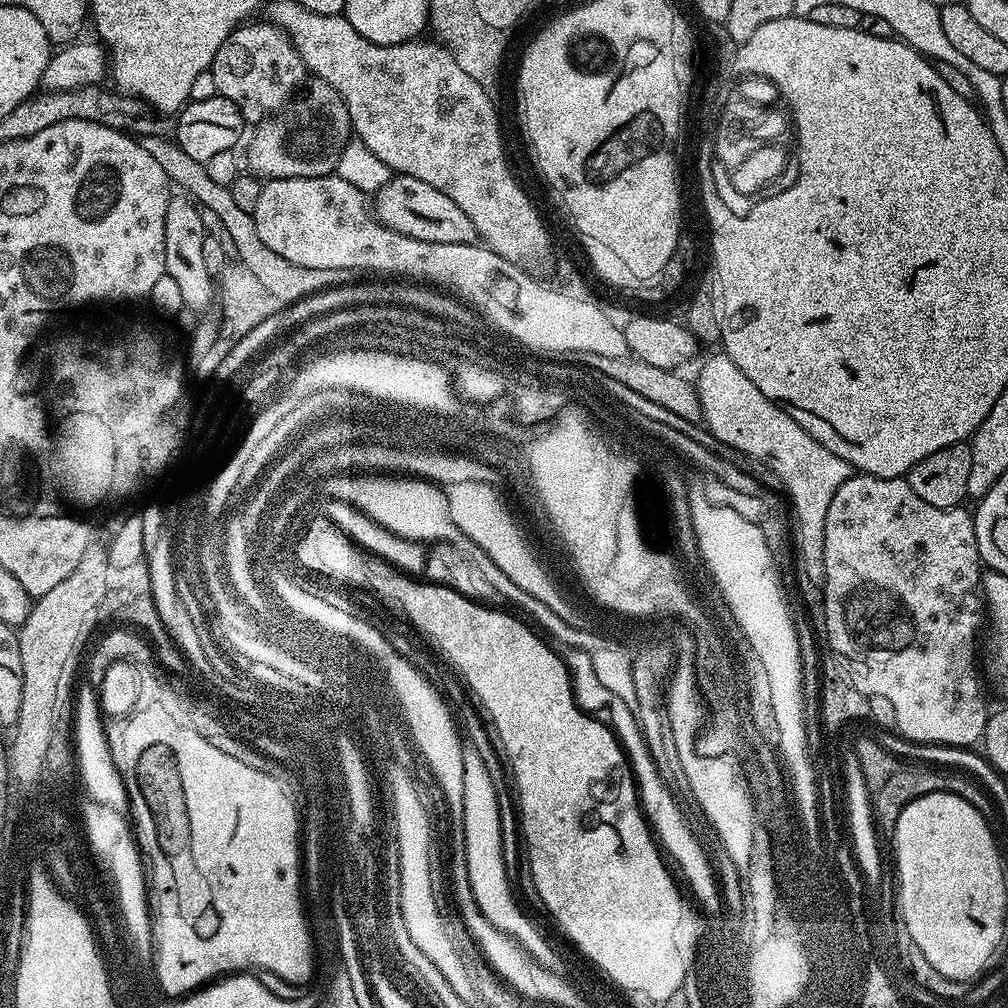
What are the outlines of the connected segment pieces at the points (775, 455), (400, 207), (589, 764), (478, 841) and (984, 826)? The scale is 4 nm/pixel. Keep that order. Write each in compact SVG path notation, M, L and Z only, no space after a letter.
M727 354L712 356L700 368L700 377L695 377L696 397L700 399L700 415L703 423L708 423L708 428L712 431L712 436L716 440L721 440L724 444L729 444L732 448L737 448L740 452L745 452L748 456L753 456L756 460L768 464L768 468L784 483L787 499L790 501L790 508L796 511L796 520L800 525L794 528L794 548L798 553L798 564L802 569L802 575L810 578L813 583L816 580L824 580L824 539L826 538L826 510L830 510L830 501L844 482L854 474L852 465L847 464L838 454L830 454L822 442L810 438L806 430L785 408L781 408L776 401L766 398L742 370L730 359Z
M393 175L375 193L374 211L376 217L390 230L406 234L410 238L418 238L422 242L474 244L478 240L474 222L470 222L465 209L454 206L454 202L450 202L450 198L442 194L442 190L434 190L430 182L422 182L413 176Z
M313 526L313 533L300 544L300 558L305 560L309 569L319 569L319 571L330 574L336 579L336 584L349 584L352 588L365 588L365 590L376 589L386 599L397 601L402 606L403 619L406 618L420 632L425 632L432 639L432 644L445 656L447 663L453 668L464 671L464 676L468 676L468 684L476 684L475 692L480 692L484 696L484 704L488 704L486 714L493 728L496 730L496 739L500 741L500 747L507 763L510 765L510 776L514 781L514 792L518 797L518 807L520 809L520 827L524 834L524 843L528 846L528 865L532 871L531 887L535 894L543 894L544 900L552 903L555 916L560 916L560 921L568 924L568 931L576 935L578 946L585 950L589 961L593 960L601 968L603 975L611 981L613 985L622 982L628 988L640 989L644 995L644 1000L660 1000L666 1002L671 998L680 977L685 972L688 965L688 955L690 955L690 945L688 936L693 931L693 923L688 920L689 905L680 897L680 892L676 889L676 884L672 881L672 876L668 873L669 865L650 831L650 825L641 809L638 799L638 789L636 781L632 775L632 769L628 763L628 757L613 729L603 719L595 715L572 708L572 700L568 700L568 684L564 684L564 668L520 628L520 624L512 624L512 620L504 620L504 616L492 616L492 612L480 612L480 608L472 608L472 604L464 604L460 596L452 596L452 592L444 592L444 588L424 588L424 584L412 584L412 580L404 580L404 576L396 576L389 568L384 568L380 564L379 558L371 552L365 551L356 544L350 537L336 526Z
M470 743L462 750L462 837L463 855L466 858L470 890L474 894L480 912L496 927L499 932L513 936L527 951L536 948L536 952L548 952L548 947L541 943L538 929L528 927L520 912L513 907L512 886L508 882L506 866L502 858L502 826L498 818L498 794L494 794L494 782L490 779L488 764L482 762L478 750Z
M931 792L906 806L902 814L898 814L898 826L896 827L896 844L900 866L898 868L898 884L900 885L900 897L904 899L904 916L912 928L912 935L920 940L921 947L929 951L928 961L936 964L939 972L950 974L971 974L976 972L976 967L983 963L983 954L988 951L988 944L998 938L1000 934L1000 902L1005 902L1004 892L1000 896L1000 868L1002 865L995 859L995 850L998 847L997 837L990 838L986 832L990 828L989 822L984 821L984 816L972 805L971 799L955 796L952 792Z

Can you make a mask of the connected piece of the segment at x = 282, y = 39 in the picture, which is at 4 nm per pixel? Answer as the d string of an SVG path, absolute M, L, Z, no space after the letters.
M245 22L236 28L222 46L218 46L218 54L214 54L214 62L210 71L214 74L214 86L217 93L224 96L244 115L249 125L255 126L261 120L267 120L273 114L285 107L297 95L296 87L305 83L306 69L298 50L292 44L292 39L280 28L271 22L256 24L257 22Z

